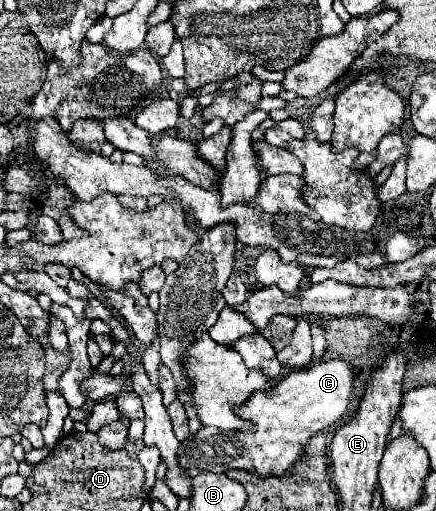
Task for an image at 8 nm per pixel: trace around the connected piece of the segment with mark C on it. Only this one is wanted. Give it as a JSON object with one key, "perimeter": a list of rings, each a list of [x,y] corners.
{"perimeter":[[[345,360],[317,362],[311,368],[291,372],[269,392],[257,392],[243,406],[235,408],[239,418],[251,420],[255,424],[253,430],[201,428],[195,438],[189,438],[179,446],[179,464],[183,468],[199,468],[211,472],[243,468],[257,470],[261,476],[281,476],[291,464],[295,464],[295,460],[303,456],[303,450],[311,436],[333,426],[347,414],[355,376],[357,370]]]}

